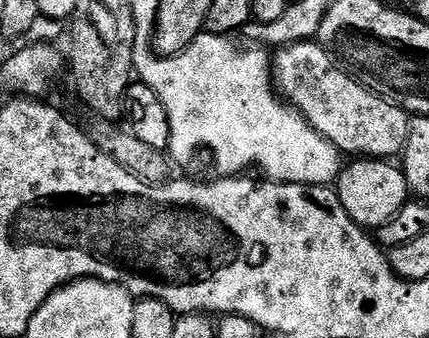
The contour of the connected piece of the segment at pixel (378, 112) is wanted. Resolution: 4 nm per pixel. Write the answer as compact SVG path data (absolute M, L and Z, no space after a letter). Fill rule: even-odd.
M320 42L292 43L272 56L271 70L276 86L286 96L290 95L292 106L300 110L320 135L335 144L338 151L346 156L353 155L349 157L368 157L373 161L389 161L400 156L407 145L409 112L390 99L376 95L348 71L340 66L333 67L333 63L334 56Z

